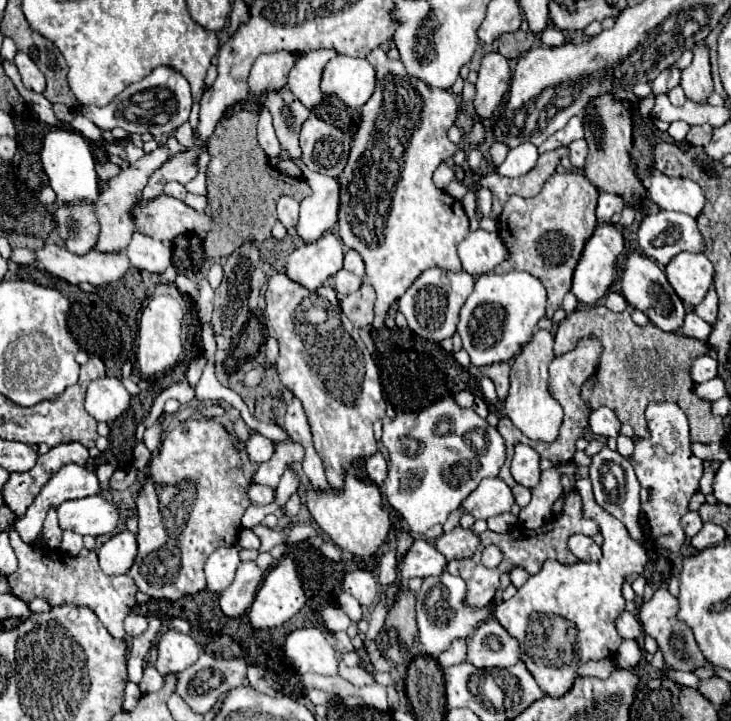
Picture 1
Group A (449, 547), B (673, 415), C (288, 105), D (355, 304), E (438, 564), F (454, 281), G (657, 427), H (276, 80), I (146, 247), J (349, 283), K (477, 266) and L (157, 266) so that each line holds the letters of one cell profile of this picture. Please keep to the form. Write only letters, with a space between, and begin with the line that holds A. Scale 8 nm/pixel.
A
B G
C
D
E
F
H
I L
J
K

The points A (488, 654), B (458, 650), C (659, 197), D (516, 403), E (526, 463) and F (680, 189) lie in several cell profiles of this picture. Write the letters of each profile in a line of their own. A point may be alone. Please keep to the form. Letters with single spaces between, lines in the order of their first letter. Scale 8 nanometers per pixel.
A
B
C F
D
E

